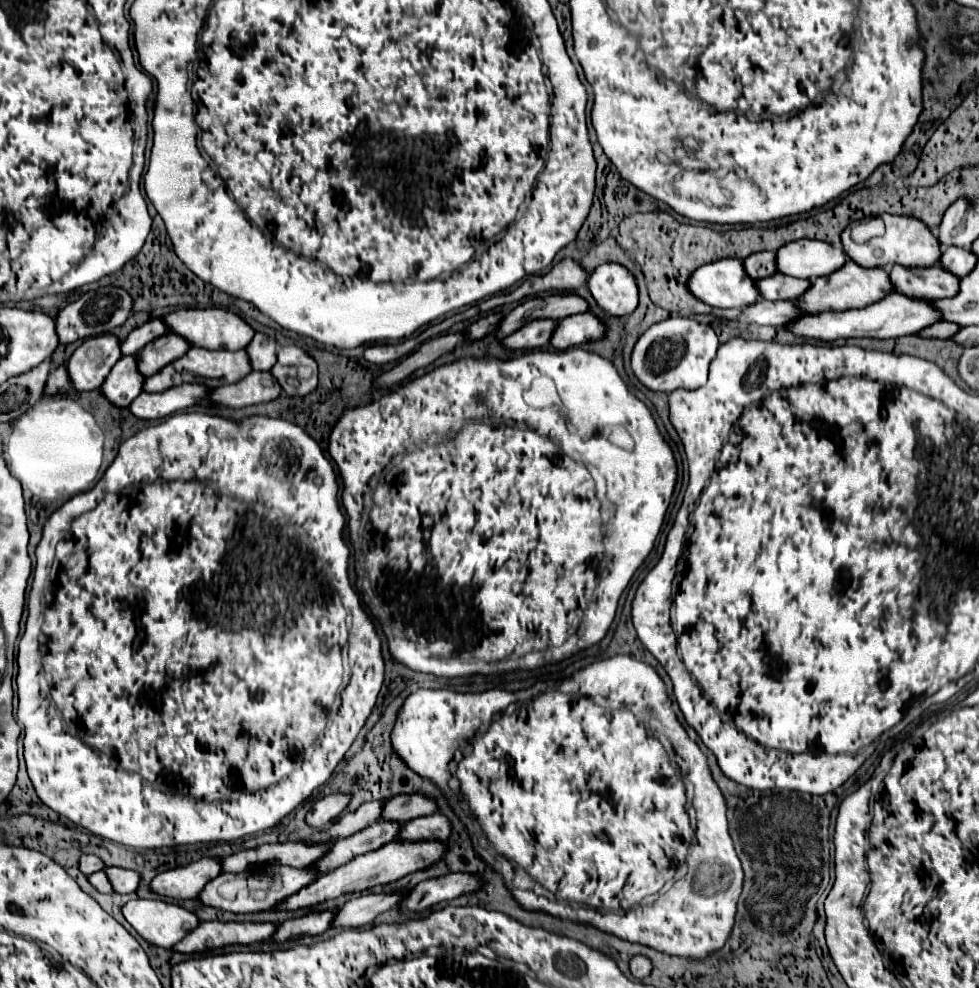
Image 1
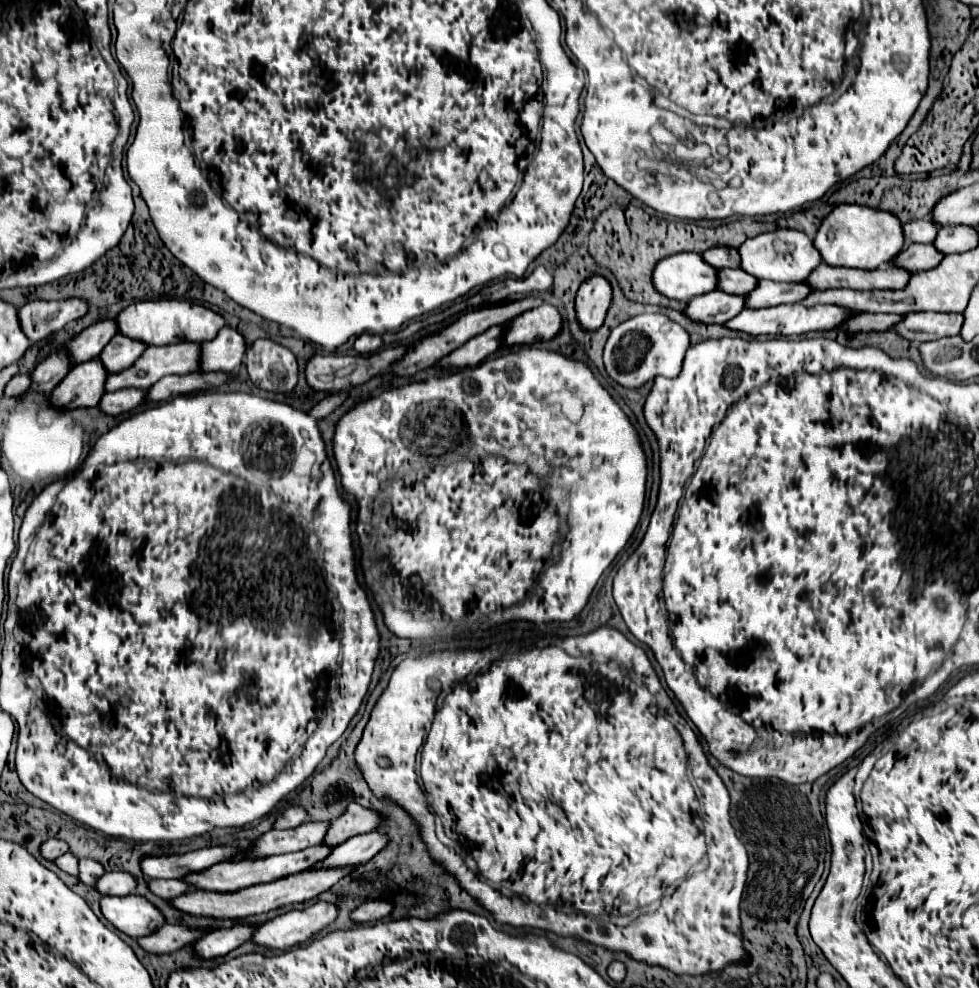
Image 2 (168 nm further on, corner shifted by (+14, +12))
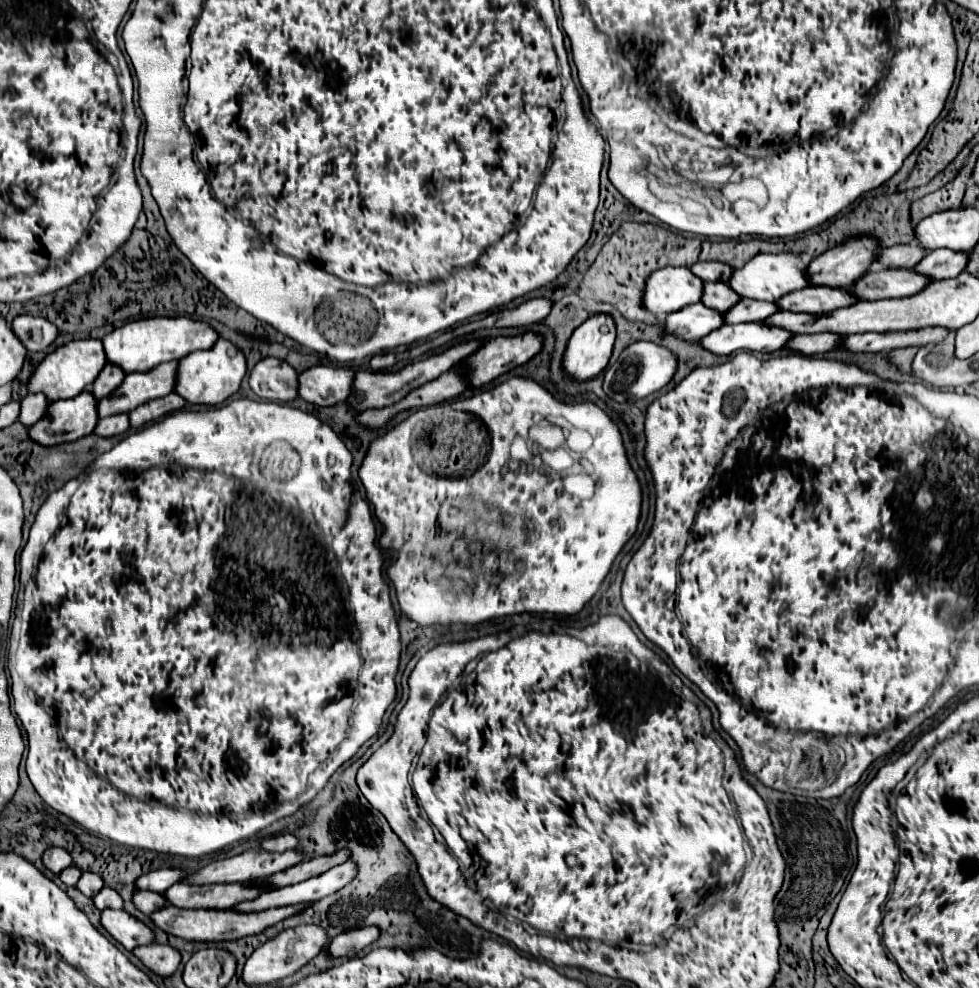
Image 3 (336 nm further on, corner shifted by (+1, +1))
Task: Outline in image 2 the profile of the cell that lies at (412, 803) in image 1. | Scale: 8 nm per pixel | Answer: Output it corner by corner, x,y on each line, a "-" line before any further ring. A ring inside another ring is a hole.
353,802
347,806
343,816
333,820
333,824
325,836
325,844
337,846
337,844
343,844
351,836
375,830
377,822
381,822
381,818
385,818
381,812
369,810
367,806
357,806
357,802

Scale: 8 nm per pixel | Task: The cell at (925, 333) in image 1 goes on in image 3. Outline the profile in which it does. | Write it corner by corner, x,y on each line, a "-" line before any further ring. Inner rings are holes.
816,333
816,335
794,335
790,339
790,345
784,345
790,351
798,351
804,355
814,355
814,353
826,353
838,345
840,337
834,333

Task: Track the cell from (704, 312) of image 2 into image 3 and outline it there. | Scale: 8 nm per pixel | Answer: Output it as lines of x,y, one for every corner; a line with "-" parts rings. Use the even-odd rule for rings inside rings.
694,303
686,309
680,309
678,313
670,313
664,317
664,323
660,323
666,333
672,333
684,341
698,341
710,331
724,325
722,313
702,305

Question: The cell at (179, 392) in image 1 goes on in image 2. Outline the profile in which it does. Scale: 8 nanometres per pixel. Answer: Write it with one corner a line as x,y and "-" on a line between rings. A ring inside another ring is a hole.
115,390
115,392
107,392
101,398
99,408
105,414
119,416
123,412
129,412
129,410
137,408
145,400
147,400
147,390

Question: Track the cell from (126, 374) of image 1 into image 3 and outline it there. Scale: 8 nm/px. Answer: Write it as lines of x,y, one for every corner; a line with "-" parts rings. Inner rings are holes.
84,391
74,399
50,403
46,415
28,429
28,437
38,445
54,447
86,437
88,433
92,433
96,423
96,399
92,397
92,393
-
54,437
60,439
54,441

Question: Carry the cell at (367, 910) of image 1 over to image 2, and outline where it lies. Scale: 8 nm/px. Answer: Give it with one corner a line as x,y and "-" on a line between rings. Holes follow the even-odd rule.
315,902
313,906
285,912
273,920
263,922
253,934
253,942
277,950
287,950
313,938
319,930
331,924
337,914
339,906
333,902

